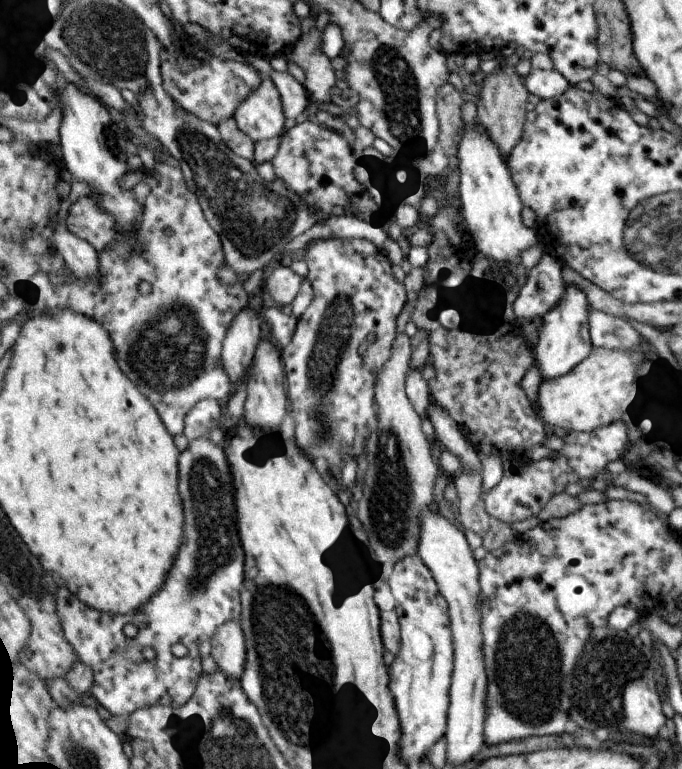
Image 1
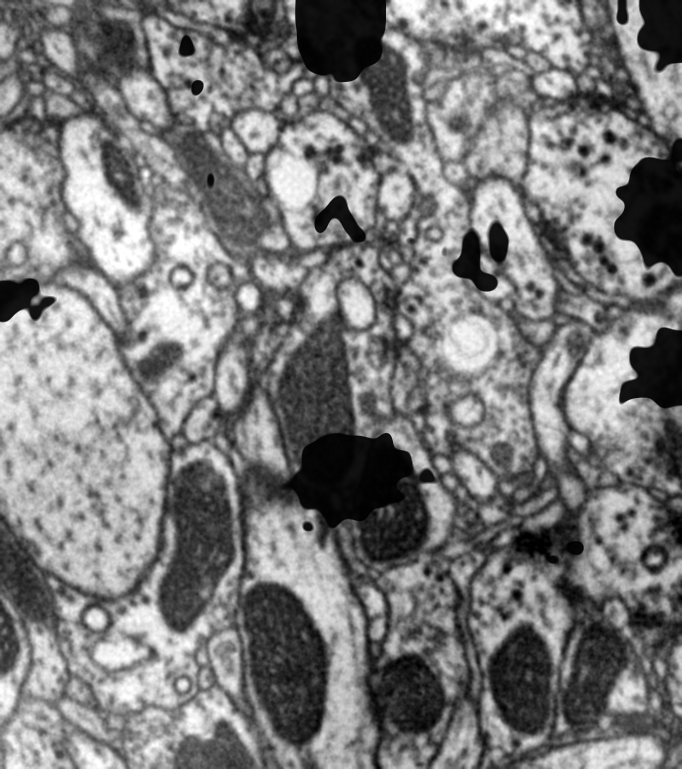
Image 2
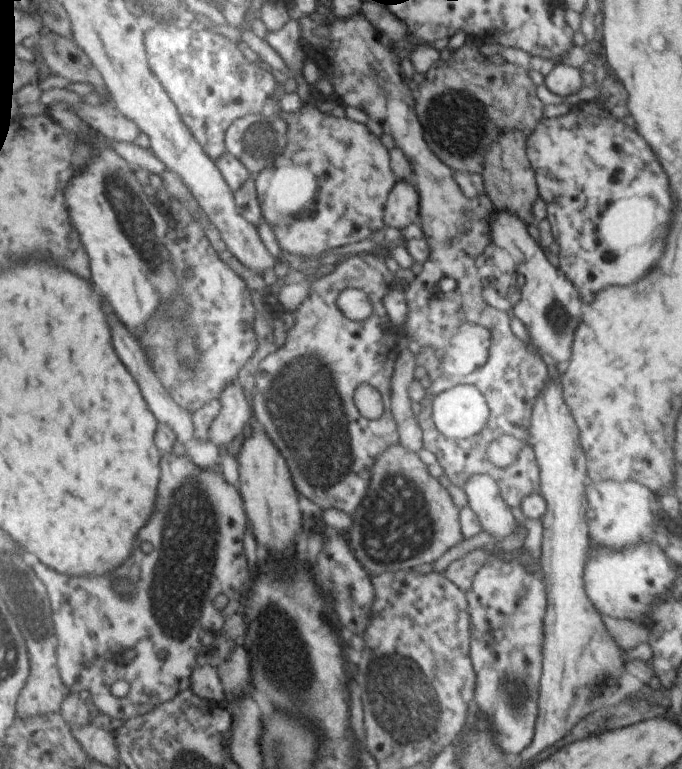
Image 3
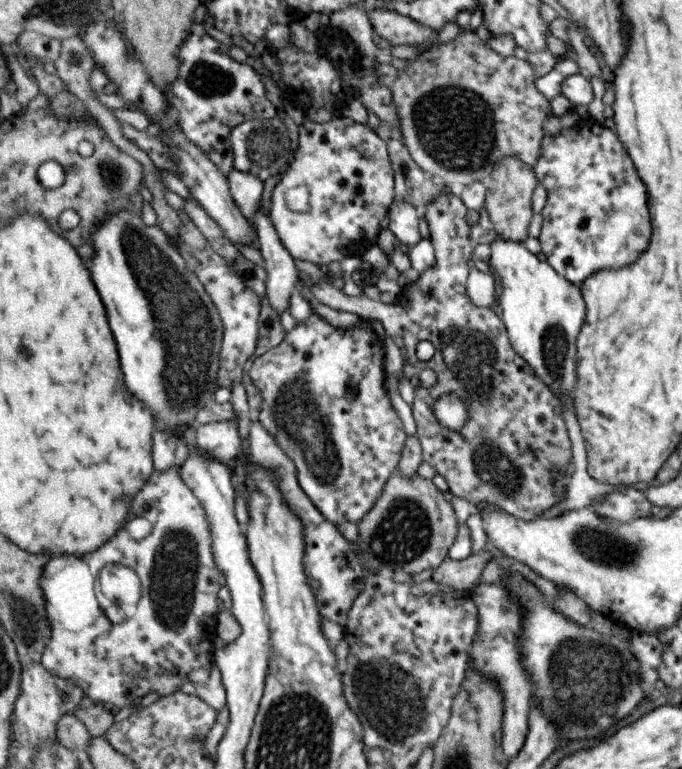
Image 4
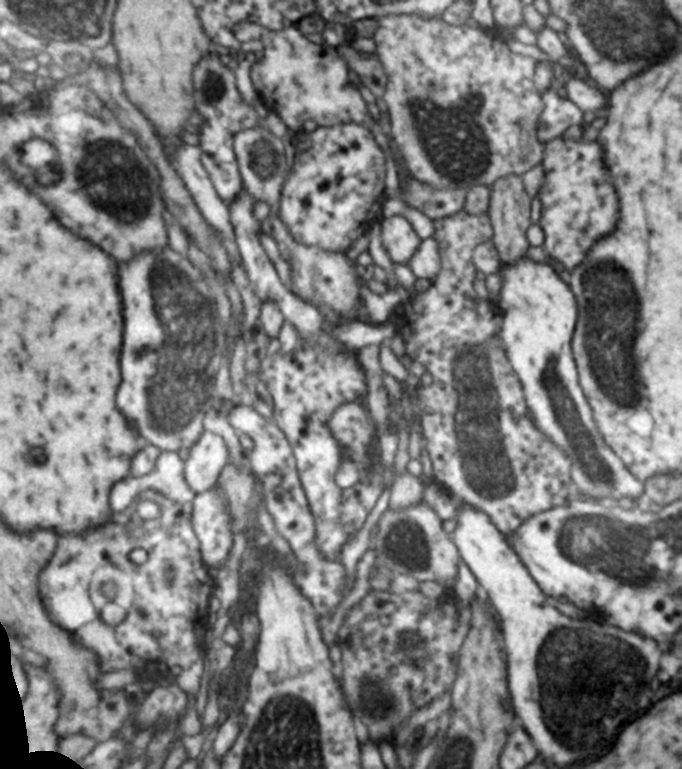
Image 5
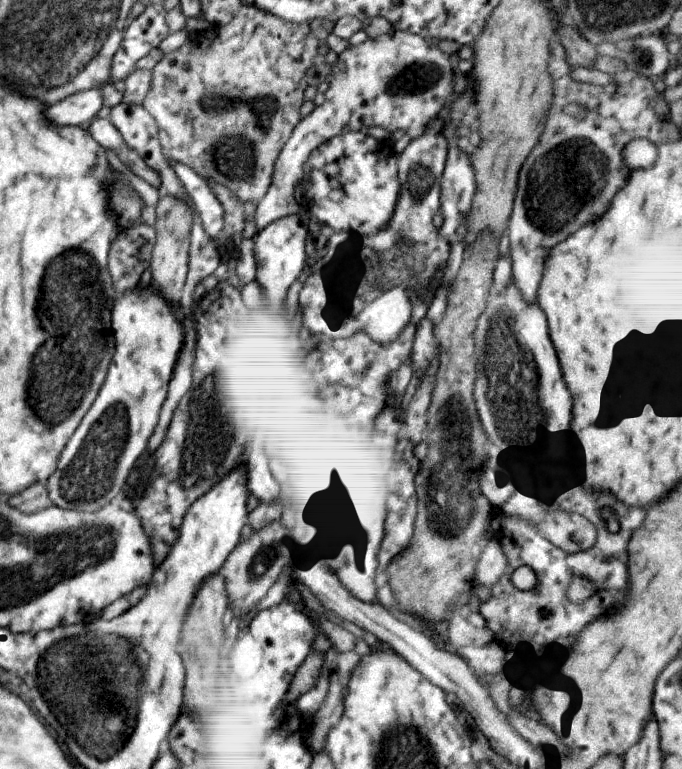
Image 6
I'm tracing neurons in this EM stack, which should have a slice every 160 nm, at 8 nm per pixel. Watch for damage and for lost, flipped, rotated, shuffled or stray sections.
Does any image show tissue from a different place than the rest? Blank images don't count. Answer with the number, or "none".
none

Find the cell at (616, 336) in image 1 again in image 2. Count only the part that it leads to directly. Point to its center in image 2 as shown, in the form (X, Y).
(594, 314)

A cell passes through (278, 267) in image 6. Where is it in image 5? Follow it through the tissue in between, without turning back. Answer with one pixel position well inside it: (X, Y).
(401, 242)

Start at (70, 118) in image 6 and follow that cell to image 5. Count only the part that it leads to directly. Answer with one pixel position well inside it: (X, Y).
(583, 94)

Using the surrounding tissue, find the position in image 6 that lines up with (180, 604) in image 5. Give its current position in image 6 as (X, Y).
(501, 604)

